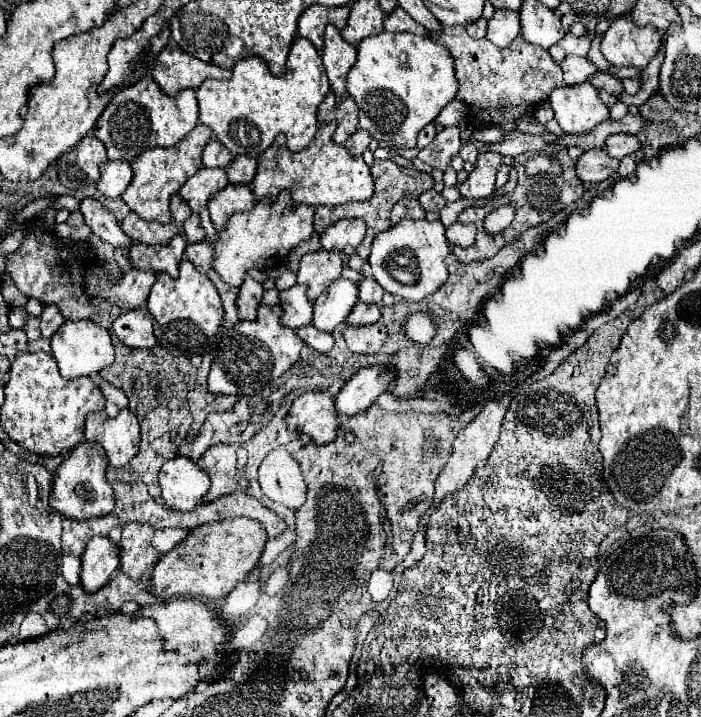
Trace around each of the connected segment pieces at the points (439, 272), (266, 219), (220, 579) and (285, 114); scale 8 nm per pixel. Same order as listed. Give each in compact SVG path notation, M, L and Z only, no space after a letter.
M403 220L373 240L367 262L373 270L373 278L383 286L383 290L389 294L399 294L407 302L421 302L447 282L447 254L449 242L445 236L445 226L439 220Z
M289 190L279 192L277 200L261 198L251 212L237 212L235 216L231 216L227 228L219 232L219 240L213 244L215 272L229 286L241 286L247 270L269 270L277 266L295 246L311 240L311 236L315 234L313 212L315 208L311 206L293 206Z
M229 518L191 528L187 538L181 540L177 548L161 554L155 562L151 574L151 592L161 598L179 594L191 598L221 600L257 566L265 542L265 528L251 518Z
M297 38L291 46L287 64L289 66L287 66L287 72L283 76L273 76L263 58L259 58L259 56L241 58L235 62L231 80L225 82L225 80L207 78L199 90L195 92L199 106L199 122L209 126L213 130L213 134L219 138L219 142L223 146L227 146L233 156L243 154L243 156L259 158L265 152L265 148L269 148L273 144L273 140L279 132L283 132L287 136L287 146L291 152L301 152L303 148L307 148L315 140L317 108L325 100L327 92L331 90L321 54L317 52L317 48L307 38Z

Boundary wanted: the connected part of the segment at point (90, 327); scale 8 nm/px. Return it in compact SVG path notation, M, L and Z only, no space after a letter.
M65 320L51 336L51 352L59 364L63 378L73 380L79 376L91 376L113 362L113 346L109 330L101 328L93 320Z

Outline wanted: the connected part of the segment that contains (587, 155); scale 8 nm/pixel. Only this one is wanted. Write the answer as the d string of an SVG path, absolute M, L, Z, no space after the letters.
M605 150L583 152L577 160L577 176L583 182L601 182L613 174L613 162Z

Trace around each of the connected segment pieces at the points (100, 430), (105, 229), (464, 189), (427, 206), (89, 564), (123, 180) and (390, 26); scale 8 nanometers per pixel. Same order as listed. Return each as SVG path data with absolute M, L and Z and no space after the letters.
M123 410L117 418L89 414L85 424L85 440L105 448L111 466L125 466L139 452L139 422L133 412Z
M85 198L81 202L81 208L79 208L85 216L85 224L93 230L95 236L99 236L101 240L109 242L111 246L115 248L131 248L135 244L135 240L131 236L127 236L123 230L121 230L121 224L117 222L117 218L105 210L101 206L99 200L93 200L93 198Z
M485 152L479 154L473 172L467 176L467 180L459 186L459 192L463 198L487 198L493 194L495 188L495 174L501 164L503 156Z
M427 190L419 196L419 202L423 206L423 210L441 210L445 206L445 200L441 194L437 194L435 190Z
M91 538L81 556L81 586L87 592L101 590L119 566L119 548L107 538Z
M105 162L105 166L101 168L101 178L97 182L97 190L107 198L119 198L131 184L131 178L133 172L129 164Z
M397 6L391 14L385 16L385 30L389 32L413 32L413 34L425 34L425 28L415 22L401 6Z

